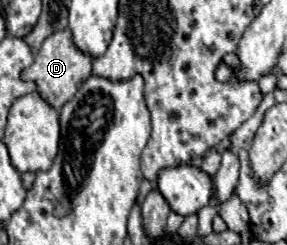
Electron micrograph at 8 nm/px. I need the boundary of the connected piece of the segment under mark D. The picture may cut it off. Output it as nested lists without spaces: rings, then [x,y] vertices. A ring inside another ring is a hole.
[[[64,29],[64,31],[52,33],[42,43],[42,47],[36,55],[36,61],[28,69],[24,69],[22,77],[24,77],[24,81],[34,81],[38,85],[38,93],[52,107],[56,107],[60,111],[62,105],[68,103],[76,95],[80,85],[92,75],[92,61],[94,61],[94,57],[90,57],[88,53],[82,53],[80,49],[76,49],[70,29]]]

